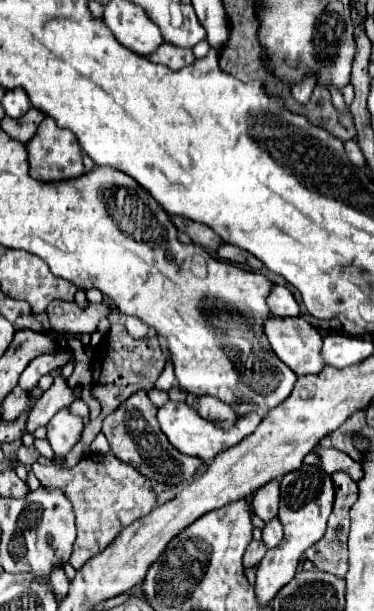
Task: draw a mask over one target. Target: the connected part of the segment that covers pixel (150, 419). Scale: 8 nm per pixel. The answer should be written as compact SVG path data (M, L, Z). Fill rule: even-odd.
M145 391L131 395L115 413L107 415L103 421L101 433L107 437L111 451L117 459L121 459L123 463L129 463L139 473L143 473L149 481L155 481L155 483L165 483L169 487L185 485L193 479L193 475L199 469L205 467L205 461L199 461L199 457L183 455L175 447L171 447L165 433L159 429L157 407L149 401Z

